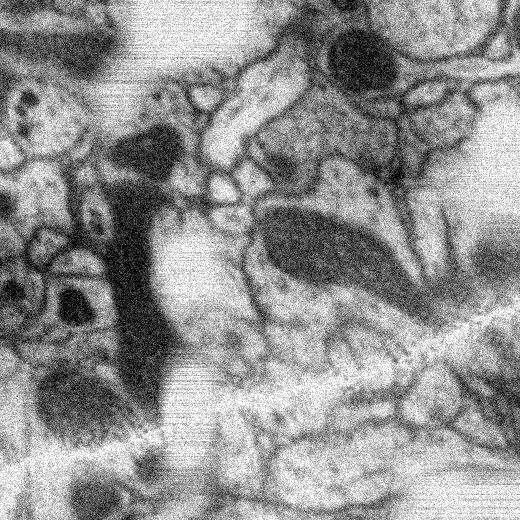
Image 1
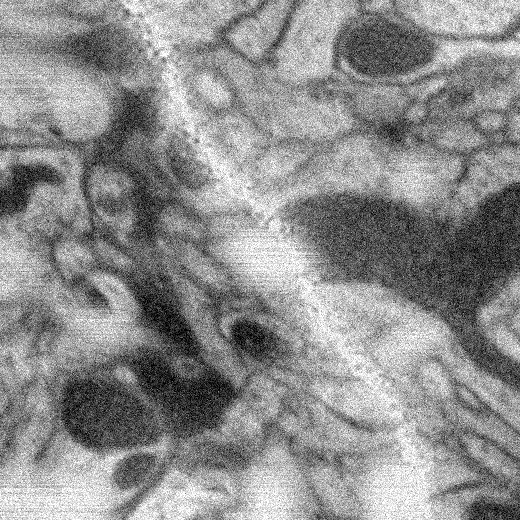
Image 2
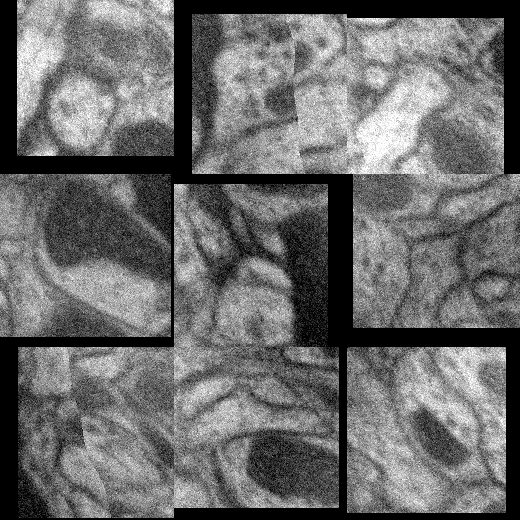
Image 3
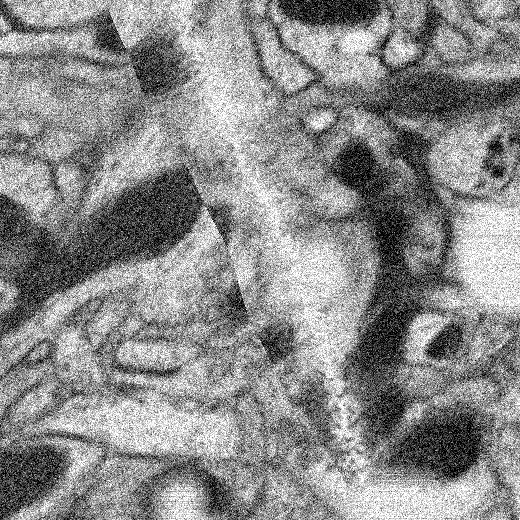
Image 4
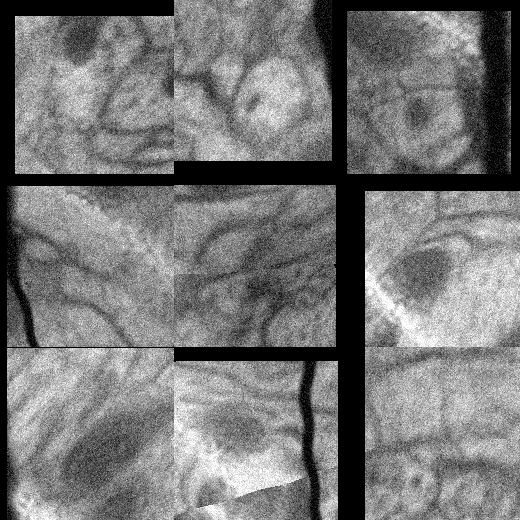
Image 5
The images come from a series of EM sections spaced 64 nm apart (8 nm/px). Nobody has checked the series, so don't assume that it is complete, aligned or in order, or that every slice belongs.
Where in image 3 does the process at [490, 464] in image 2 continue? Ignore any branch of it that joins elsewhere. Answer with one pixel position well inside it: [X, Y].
[267, 389]

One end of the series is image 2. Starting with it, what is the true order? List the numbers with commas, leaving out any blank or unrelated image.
2, 4, 1, 5, 3

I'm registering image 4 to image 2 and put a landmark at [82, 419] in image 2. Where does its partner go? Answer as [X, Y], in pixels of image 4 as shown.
[457, 456]

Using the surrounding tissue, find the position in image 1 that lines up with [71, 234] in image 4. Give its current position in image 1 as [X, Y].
[421, 260]

